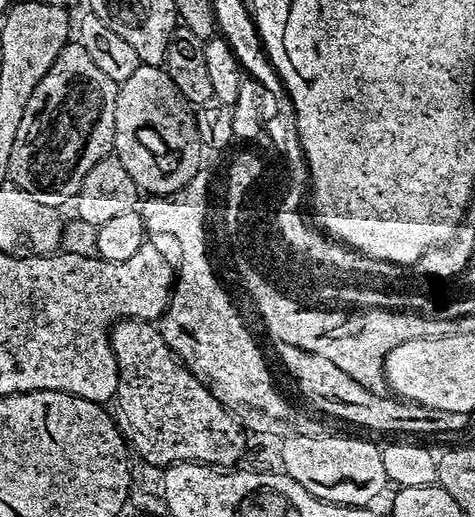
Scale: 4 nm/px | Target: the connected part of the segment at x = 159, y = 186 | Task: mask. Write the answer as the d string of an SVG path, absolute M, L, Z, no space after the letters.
M142 65L134 69L134 73L130 73L130 77L124 83L119 84L114 109L114 141L116 142L115 158L119 159L126 173L130 173L137 188L148 195L169 195L182 189L202 167L200 163L202 144L196 135L196 120L193 112L180 98L167 70L160 67Z

